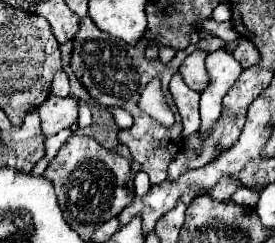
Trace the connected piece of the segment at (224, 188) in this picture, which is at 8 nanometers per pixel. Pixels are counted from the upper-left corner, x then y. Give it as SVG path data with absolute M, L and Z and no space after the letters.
M220 179L220 183L212 189L210 197L220 199L220 201L228 201L236 189L240 189L240 183L232 183L232 179Z

